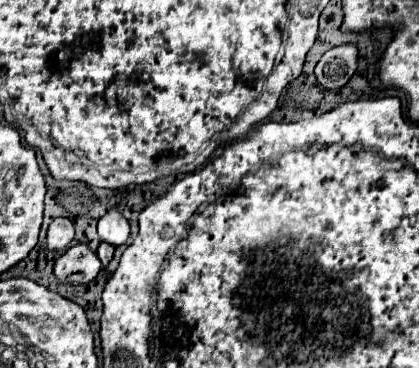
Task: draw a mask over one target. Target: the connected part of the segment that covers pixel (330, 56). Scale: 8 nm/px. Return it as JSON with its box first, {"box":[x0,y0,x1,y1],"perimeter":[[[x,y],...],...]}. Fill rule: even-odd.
{"box":[315,44,357,90],"perimeter":[[[343,44],[327,50],[315,66],[315,78],[325,90],[343,88],[357,68],[357,48]]]}

